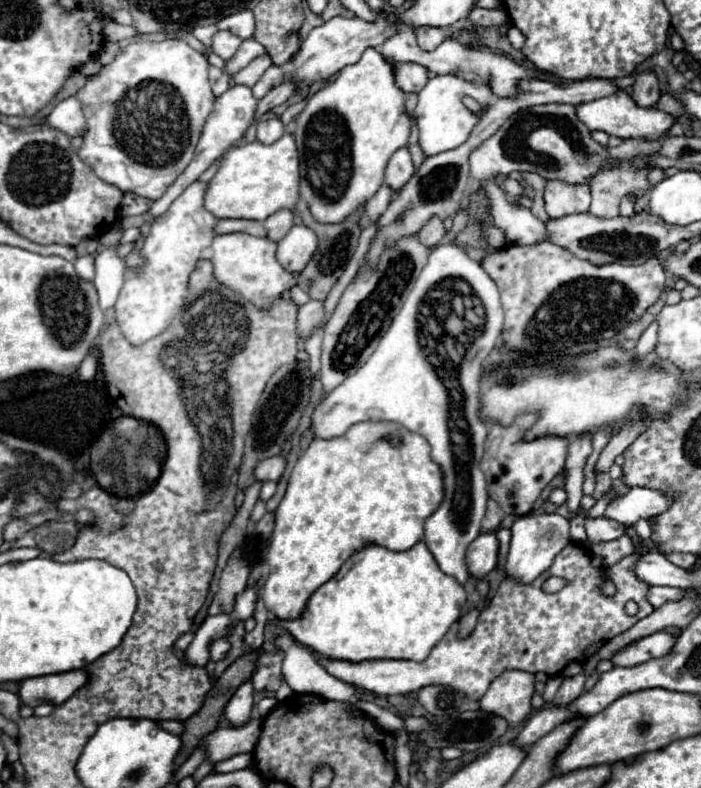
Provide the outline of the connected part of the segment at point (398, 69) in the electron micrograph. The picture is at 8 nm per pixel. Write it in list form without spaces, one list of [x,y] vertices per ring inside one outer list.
[[[389,60],[391,64],[393,64],[393,74],[395,74],[395,84],[403,90],[403,92],[419,92],[425,84],[427,84],[427,70],[423,68],[423,66],[417,66],[417,64],[413,64],[413,62],[393,62],[393,60]]]

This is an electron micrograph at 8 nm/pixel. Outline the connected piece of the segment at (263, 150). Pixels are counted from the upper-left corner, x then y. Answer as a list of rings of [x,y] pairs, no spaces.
[[[291,134],[281,136],[277,142],[265,146],[261,142],[249,142],[231,146],[219,160],[217,174],[209,180],[203,206],[215,218],[249,218],[265,220],[277,210],[293,210],[299,202],[299,158],[295,138]]]

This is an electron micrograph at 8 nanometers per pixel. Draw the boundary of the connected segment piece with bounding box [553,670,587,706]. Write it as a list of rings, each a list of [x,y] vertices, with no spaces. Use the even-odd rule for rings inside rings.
[[[583,670],[583,672],[577,674],[577,676],[565,678],[563,684],[559,686],[557,694],[555,694],[553,704],[561,706],[561,704],[569,704],[569,702],[573,702],[573,700],[583,692],[583,688],[585,688],[585,680],[587,680],[587,670]]]

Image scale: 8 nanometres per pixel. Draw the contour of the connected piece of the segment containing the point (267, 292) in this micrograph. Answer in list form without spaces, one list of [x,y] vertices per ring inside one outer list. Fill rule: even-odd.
[[[245,232],[219,234],[211,244],[211,262],[215,266],[215,278],[253,302],[257,308],[267,308],[275,298],[289,292],[297,282],[297,274],[289,274],[275,258],[275,244],[267,238],[255,238]]]

